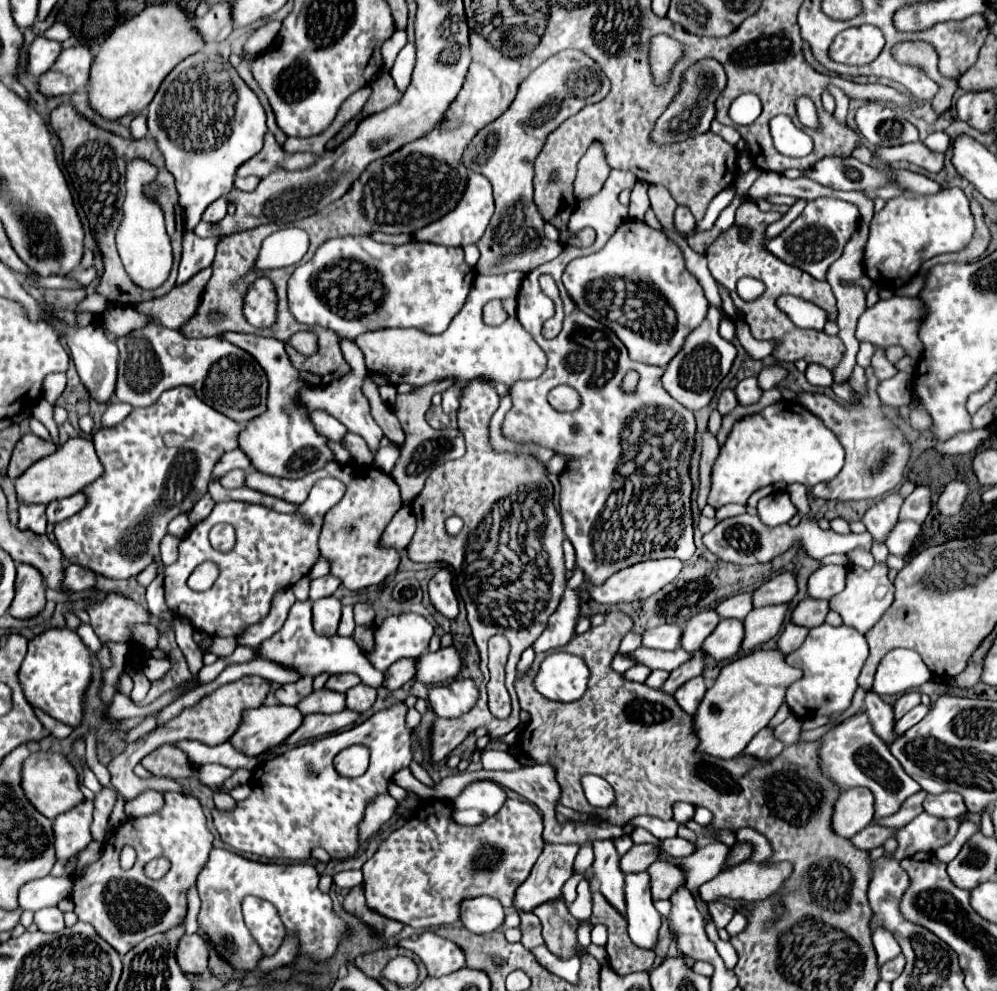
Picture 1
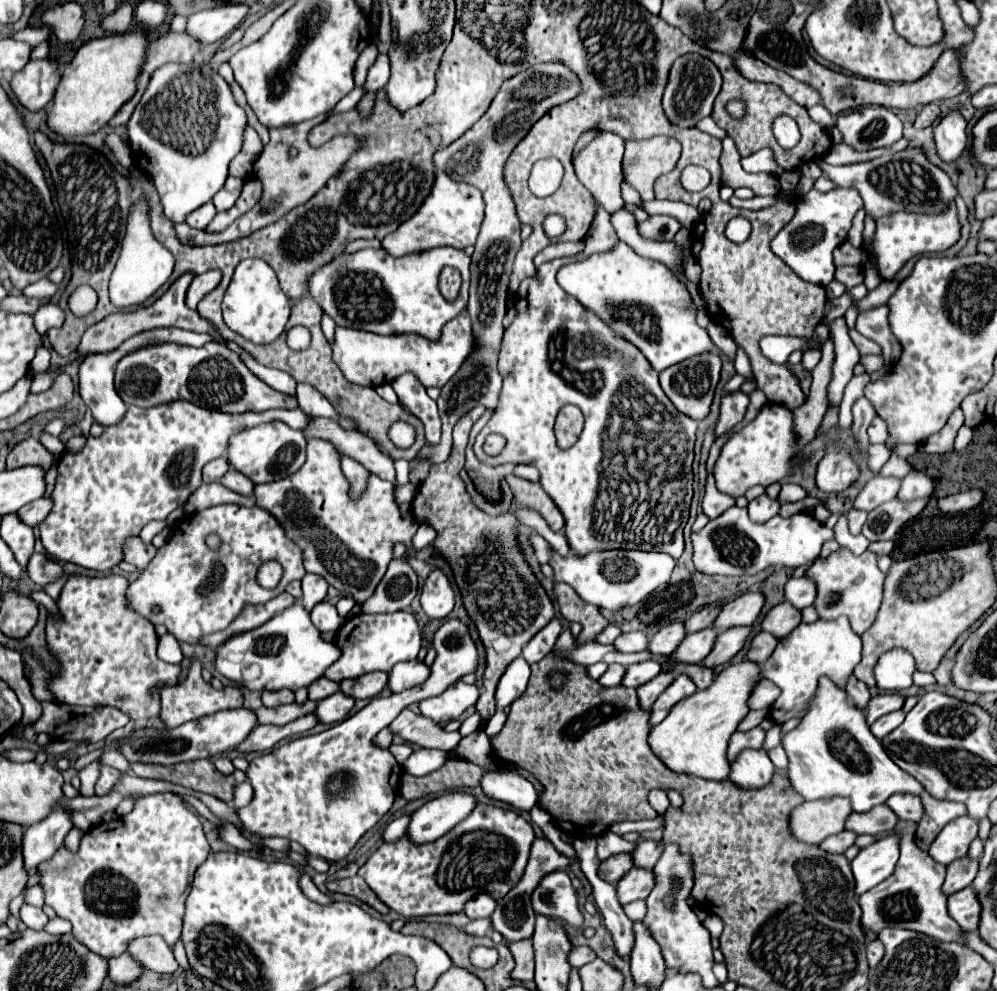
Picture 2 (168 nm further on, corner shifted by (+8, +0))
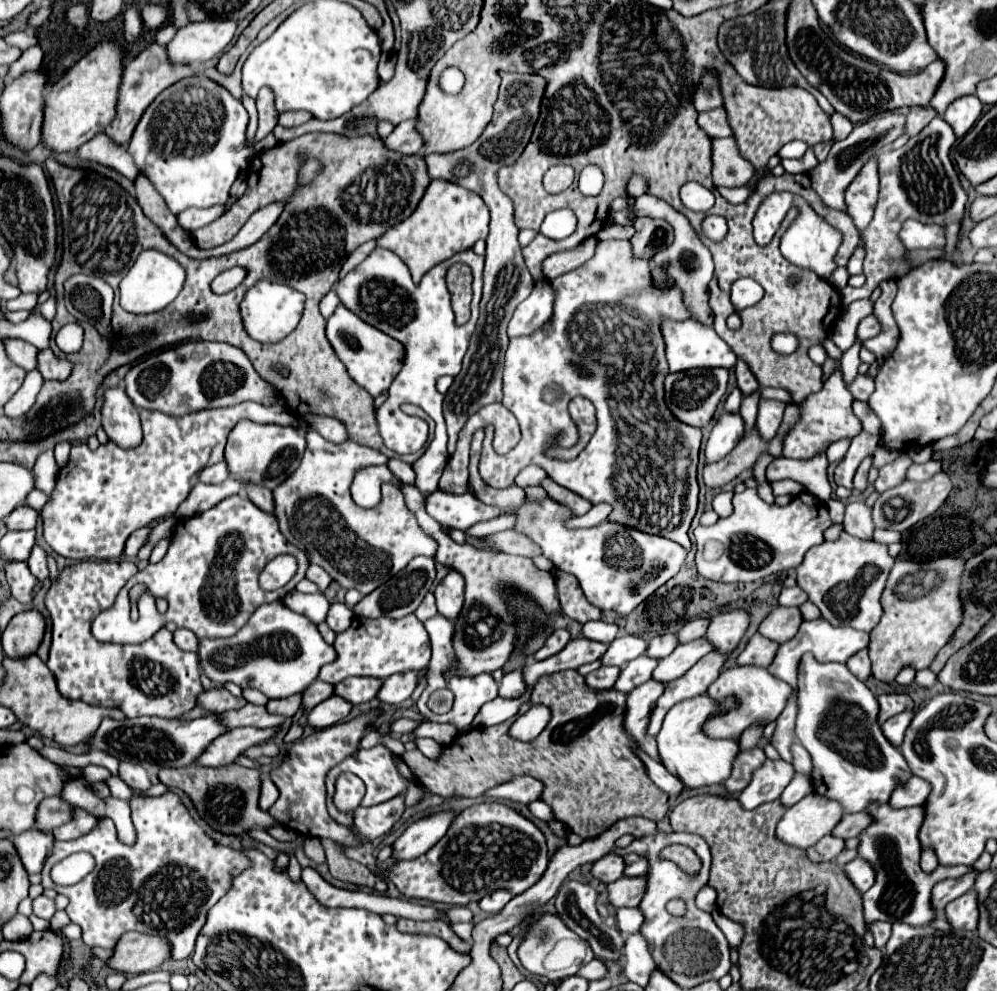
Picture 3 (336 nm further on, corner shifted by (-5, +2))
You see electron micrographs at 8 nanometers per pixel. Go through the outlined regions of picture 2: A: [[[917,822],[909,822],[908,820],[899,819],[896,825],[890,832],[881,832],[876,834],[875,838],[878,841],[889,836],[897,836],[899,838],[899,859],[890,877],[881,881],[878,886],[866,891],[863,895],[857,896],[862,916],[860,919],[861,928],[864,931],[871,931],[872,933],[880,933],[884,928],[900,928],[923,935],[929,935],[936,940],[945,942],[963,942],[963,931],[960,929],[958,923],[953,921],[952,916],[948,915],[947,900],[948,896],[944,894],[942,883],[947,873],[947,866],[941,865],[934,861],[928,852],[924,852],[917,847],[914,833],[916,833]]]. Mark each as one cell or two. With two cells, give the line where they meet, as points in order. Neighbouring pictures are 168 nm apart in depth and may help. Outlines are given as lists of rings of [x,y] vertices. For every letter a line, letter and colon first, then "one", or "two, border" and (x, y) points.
A: one

